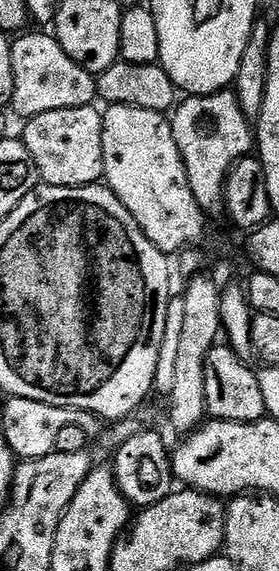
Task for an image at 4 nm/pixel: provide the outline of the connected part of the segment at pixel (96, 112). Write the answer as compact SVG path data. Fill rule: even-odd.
M98 106L53 109L26 120L21 138L48 187L89 187L103 179L103 111Z

